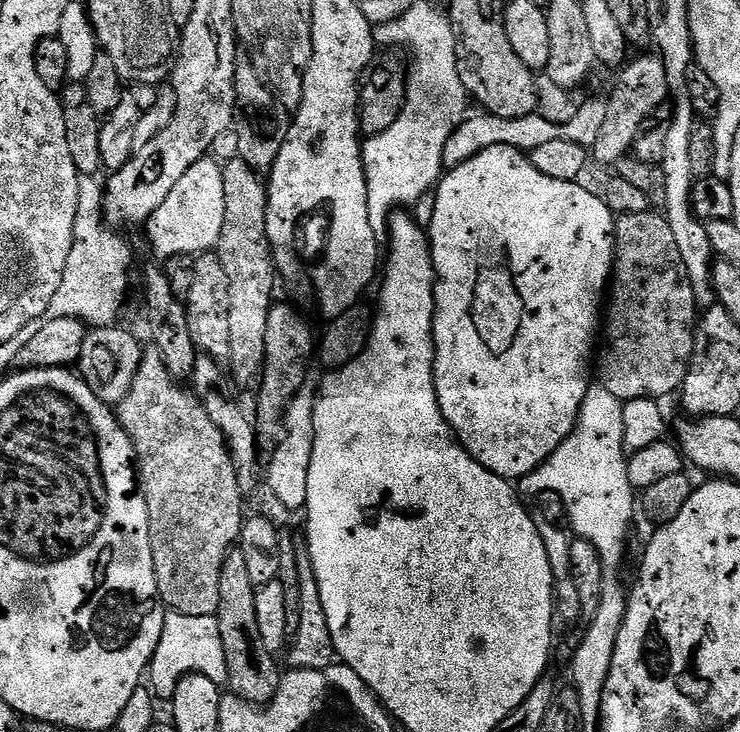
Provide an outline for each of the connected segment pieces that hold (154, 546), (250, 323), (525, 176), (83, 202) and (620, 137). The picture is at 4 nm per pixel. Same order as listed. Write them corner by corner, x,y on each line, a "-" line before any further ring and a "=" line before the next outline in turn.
145,351
131,390
119,402
118,419
142,461
142,487
150,518
150,550
154,554
160,600
165,609
190,618
202,618
215,616
218,610
218,581
228,553
237,547
243,530
246,496
238,486
232,452
222,430
218,430
195,391
185,388
170,374
159,352
=
233,158
229,164
223,165
224,173
222,174
222,190
226,190
226,222
222,222
222,234
220,235
220,243
218,245
218,255
222,262
222,270
226,270
229,280
232,281
230,286
230,334
232,335
232,359
230,361
231,371
236,371
235,379
242,383
248,384
252,379
255,381
261,375
264,367
264,355
266,354
266,318
270,314
274,297
272,291
276,288
276,280
278,281
278,269
274,263
274,253
272,245
268,243
268,235
266,234
266,210
268,209
268,189
265,181
262,179
261,173
255,172
244,160
=
507,144
490,146
482,150
482,154
474,154
474,158
462,162
462,166
445,171
434,192
436,205
432,208
430,247
432,265
436,271
436,313
432,333
436,343
434,382
438,406
460,445
479,464
486,466
486,470
509,482
518,482
524,476
529,476
535,468
548,461
558,446
562,446
564,439
574,430
590,387
588,371
594,368
594,349
598,344
598,329
602,324
602,305
612,275
614,217
603,195
596,193
595,196
582,185
580,182
558,181
547,177
533,166
521,149
511,148
=
81,176
80,185
78,186
78,214
74,218
75,234
72,236
72,249
70,250
70,258
66,262
66,270
62,274
62,282
60,283
59,293
54,301
54,308
57,313
65,316
83,317
89,325
92,326
112,326
117,323
116,315
120,312
120,303
124,300
124,271
128,268
128,248
124,245
124,240
120,236
115,236
113,229
106,226
105,221
102,219
104,215
104,188
101,181
96,176
=
659,55
640,56
632,60
620,72
612,93
606,96
606,122
599,131
598,140
590,147
590,156
600,164
616,166
620,159
627,157
634,146
634,138
638,138
638,130
642,130
642,122
655,108
661,107
669,99
666,66

